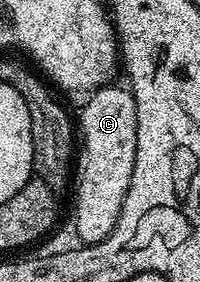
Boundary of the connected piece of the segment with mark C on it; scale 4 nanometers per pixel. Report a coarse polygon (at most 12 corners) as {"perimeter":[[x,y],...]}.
{"perimeter":[[130,89],[88,97],[73,166],[75,234],[113,232],[137,156]]}

